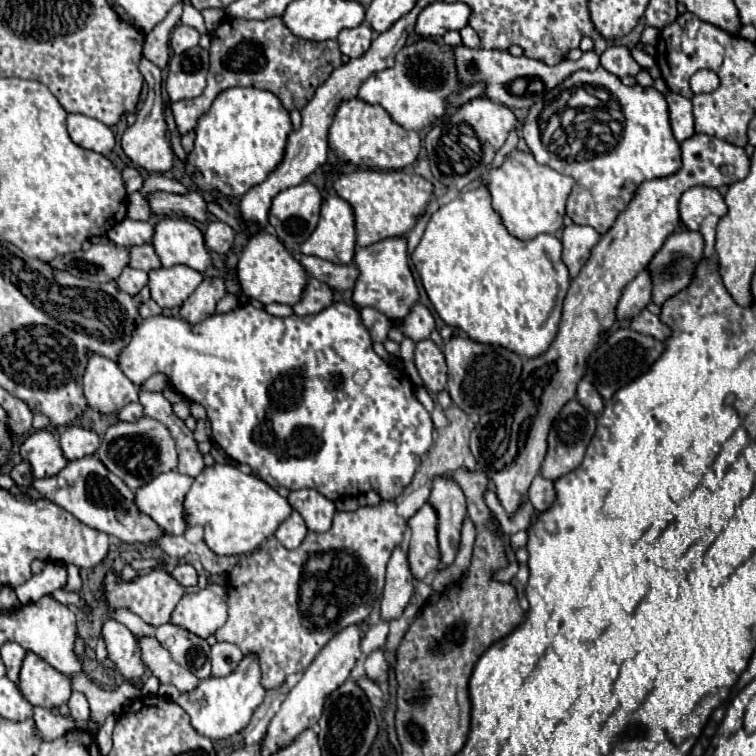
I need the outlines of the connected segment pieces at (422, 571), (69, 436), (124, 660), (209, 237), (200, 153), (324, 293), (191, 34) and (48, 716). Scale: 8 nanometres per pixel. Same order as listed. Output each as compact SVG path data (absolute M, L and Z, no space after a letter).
M430 504L420 508L410 520L408 526L412 530L408 562L416 580L424 580L436 570L440 570L440 550L436 540L436 512Z
M68 426L60 434L60 446L68 460L76 460L88 454L94 454L100 448L100 436L94 430L86 430L80 426Z
M108 618L100 628L100 638L106 642L108 658L118 666L118 670L128 678L136 680L144 672L144 664L138 650L136 636L114 618Z
M214 220L206 228L204 242L206 242L208 250L218 252L218 254L226 254L234 244L234 230L228 224L224 224L220 220Z
M228 88L216 96L196 124L194 150L186 158L186 174L200 192L240 198L282 162L286 138L292 130L280 98L260 88Z
M308 278L308 284L302 292L302 298L296 306L292 306L292 310L298 316L306 316L306 314L318 314L320 310L324 310L324 306L330 306L334 300L332 290L328 284L316 280L316 278Z
M178 24L178 26L174 28L174 32L172 32L170 48L172 48L176 54L180 54L180 52L190 50L192 46L196 46L198 40L200 40L200 34L198 34L194 28L184 26L184 24Z
M36 706L34 708L34 722L36 722L36 728L38 728L38 734L42 738L48 738L48 740L56 740L60 736L64 736L66 732L69 732L74 728L74 720L72 716L62 716L62 714L52 714L50 710L46 708L40 708Z

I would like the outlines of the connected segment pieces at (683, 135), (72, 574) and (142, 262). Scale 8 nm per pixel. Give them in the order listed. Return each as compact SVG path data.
M668 92L666 94L668 112L670 112L670 124L674 130L674 136L678 142L690 138L694 134L694 114L692 114L692 100L684 98L680 94Z
M68 566L68 582L64 586L66 592L80 592L82 590L82 580L80 580L80 574L78 574L78 568L76 566Z
M152 244L130 246L130 248L128 248L128 254L130 254L128 266L132 266L132 268L150 272L150 270L162 266L162 264L160 264L160 258L156 256L156 252L154 252L154 248L152 248Z

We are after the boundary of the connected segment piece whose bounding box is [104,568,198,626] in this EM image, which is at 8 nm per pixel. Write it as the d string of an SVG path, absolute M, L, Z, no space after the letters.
M158 568L158 570L152 570L150 574L142 574L138 576L136 582L122 582L118 576L114 574L106 574L104 578L104 588L106 588L106 602L108 606L112 608L128 608L130 612L138 614L144 622L148 622L150 626L162 626L162 624L168 624L170 622L170 614L174 610L174 606L180 602L180 598L186 594L186 592L192 592L192 590L198 590L196 586L194 588L184 588L180 586L166 570Z

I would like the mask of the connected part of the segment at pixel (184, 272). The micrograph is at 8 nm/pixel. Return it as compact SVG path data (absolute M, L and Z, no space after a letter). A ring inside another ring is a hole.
M188 266L160 268L160 284L148 284L152 300L162 308L180 306L204 280L204 276Z

